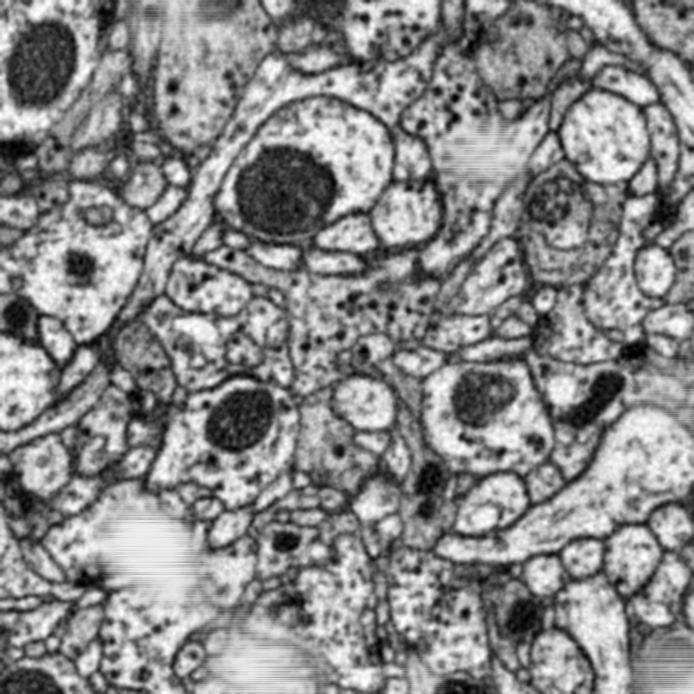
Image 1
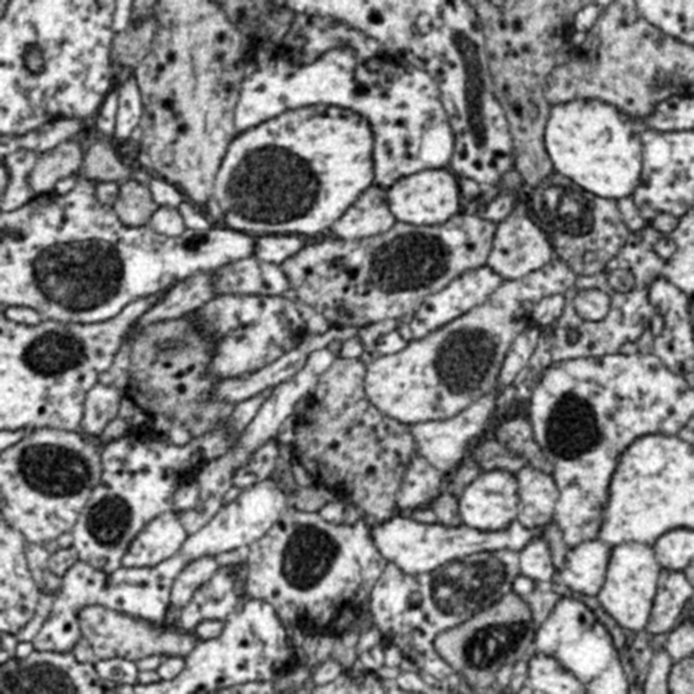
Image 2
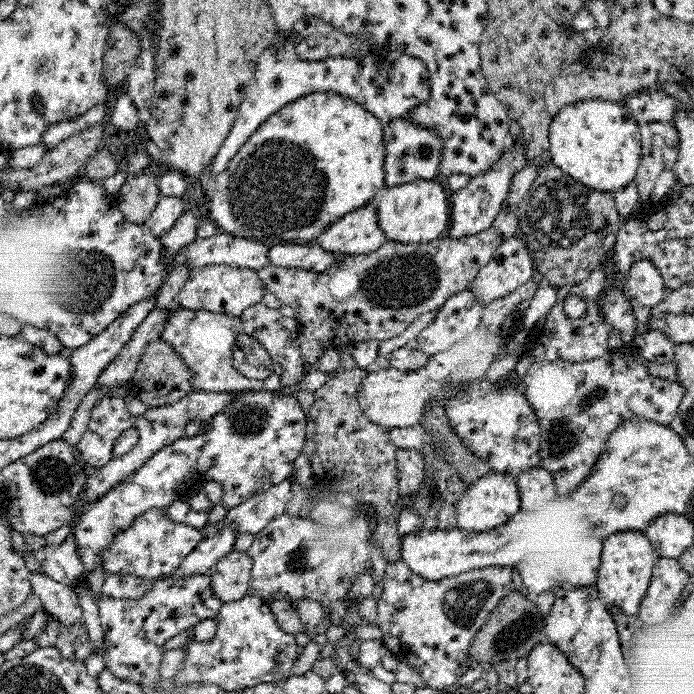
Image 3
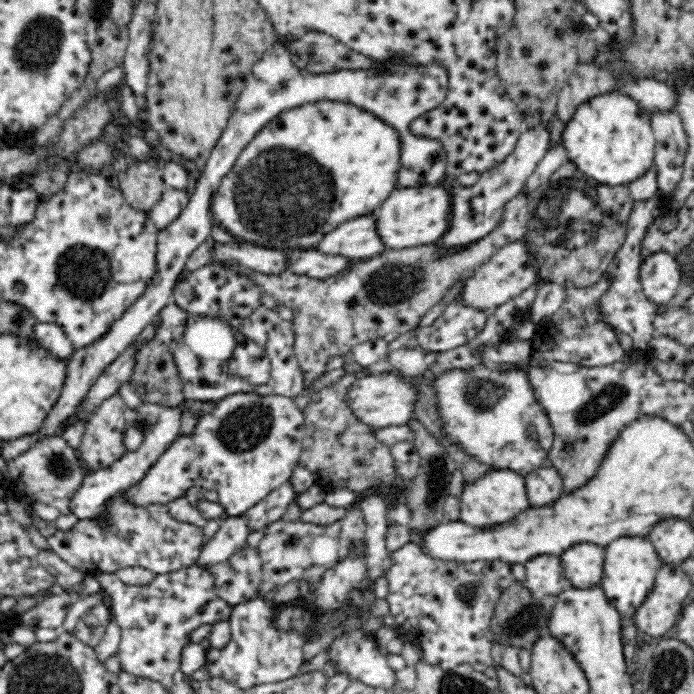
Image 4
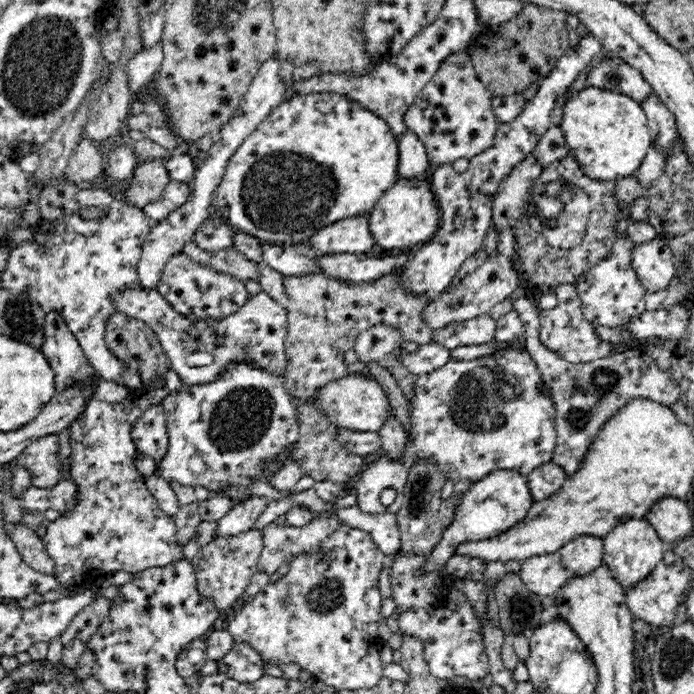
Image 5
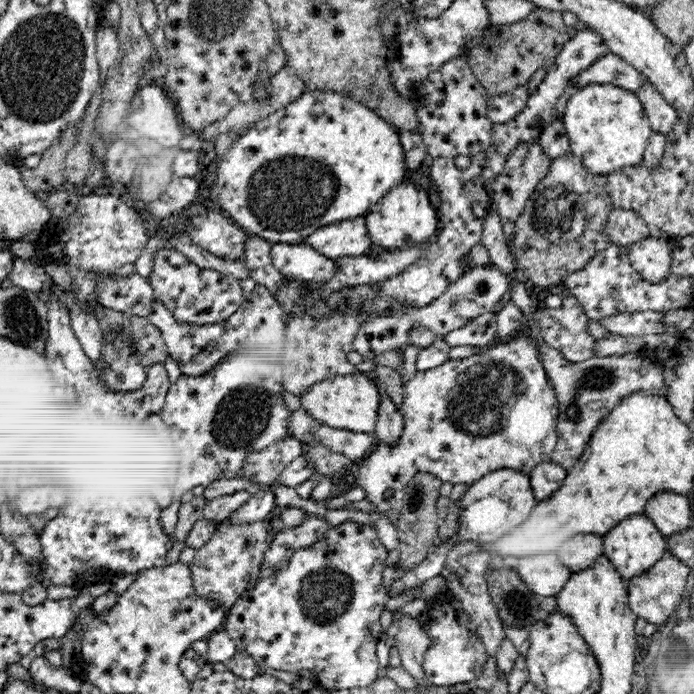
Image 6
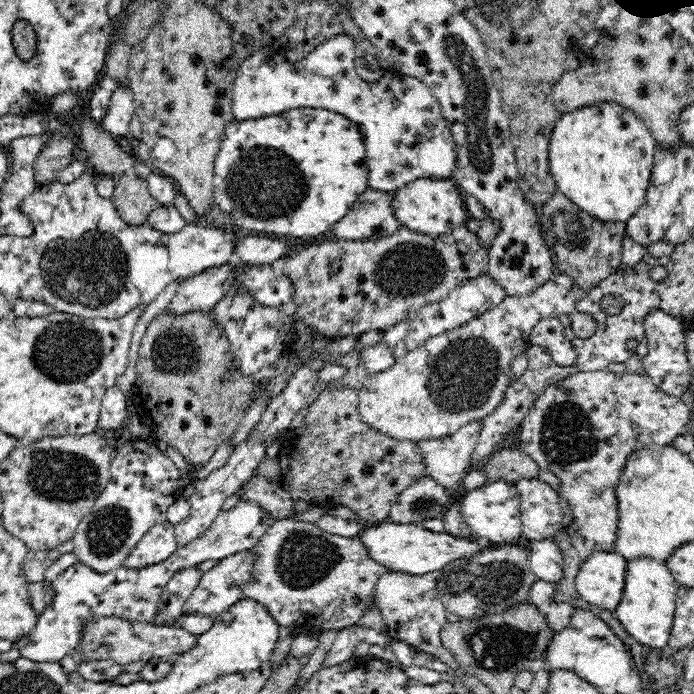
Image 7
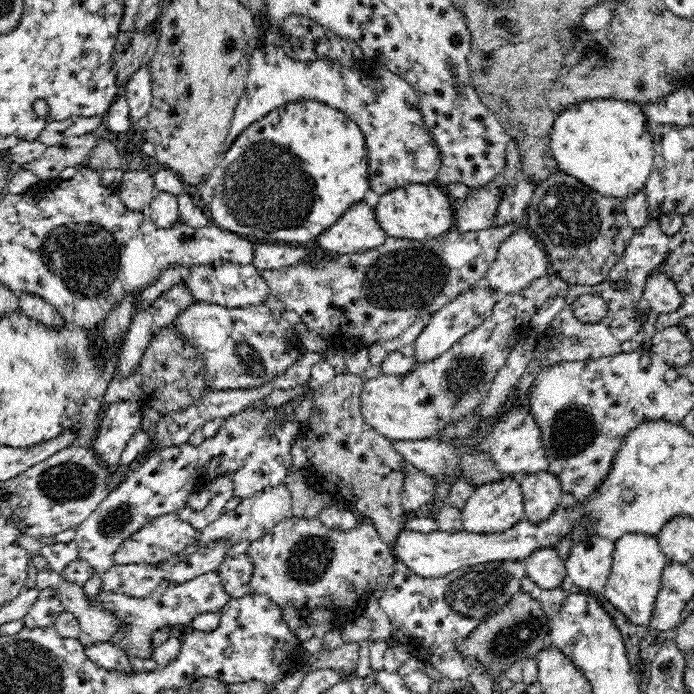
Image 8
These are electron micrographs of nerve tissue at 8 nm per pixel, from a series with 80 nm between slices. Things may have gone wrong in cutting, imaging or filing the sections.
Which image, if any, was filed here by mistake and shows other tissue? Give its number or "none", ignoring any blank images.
none

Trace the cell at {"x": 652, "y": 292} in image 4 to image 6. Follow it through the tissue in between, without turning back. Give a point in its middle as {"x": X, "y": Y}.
{"x": 652, "y": 257}

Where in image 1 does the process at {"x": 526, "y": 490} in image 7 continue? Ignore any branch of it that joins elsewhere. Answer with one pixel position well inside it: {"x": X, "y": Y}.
{"x": 544, "y": 482}

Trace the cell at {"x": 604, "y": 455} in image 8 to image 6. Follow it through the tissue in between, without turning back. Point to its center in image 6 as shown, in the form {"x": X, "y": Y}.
{"x": 587, "y": 392}

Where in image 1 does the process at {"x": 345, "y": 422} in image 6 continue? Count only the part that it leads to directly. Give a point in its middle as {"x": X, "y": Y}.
{"x": 370, "y": 404}

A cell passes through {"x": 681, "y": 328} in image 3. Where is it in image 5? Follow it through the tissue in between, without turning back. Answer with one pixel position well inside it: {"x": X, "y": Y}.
{"x": 673, "y": 322}

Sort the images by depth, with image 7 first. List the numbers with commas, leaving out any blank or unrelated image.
7, 2, 8, 3, 4, 1, 5, 6

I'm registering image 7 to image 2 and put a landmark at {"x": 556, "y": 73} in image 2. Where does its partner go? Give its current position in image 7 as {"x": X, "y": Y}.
{"x": 569, "y": 78}

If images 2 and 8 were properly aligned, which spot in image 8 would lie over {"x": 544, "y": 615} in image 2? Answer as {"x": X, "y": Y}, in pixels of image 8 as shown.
{"x": 554, "y": 615}

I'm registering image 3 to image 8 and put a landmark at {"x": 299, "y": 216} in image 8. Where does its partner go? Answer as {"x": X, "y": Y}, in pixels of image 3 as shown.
{"x": 305, "y": 215}

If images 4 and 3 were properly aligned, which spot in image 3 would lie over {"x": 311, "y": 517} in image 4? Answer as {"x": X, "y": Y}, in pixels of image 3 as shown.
{"x": 310, "y": 515}

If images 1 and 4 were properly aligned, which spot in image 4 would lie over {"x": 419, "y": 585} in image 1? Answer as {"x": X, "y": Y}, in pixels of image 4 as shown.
{"x": 423, "y": 577}

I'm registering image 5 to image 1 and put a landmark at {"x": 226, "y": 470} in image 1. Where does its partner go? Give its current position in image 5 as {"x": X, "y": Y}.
{"x": 226, "y": 470}

